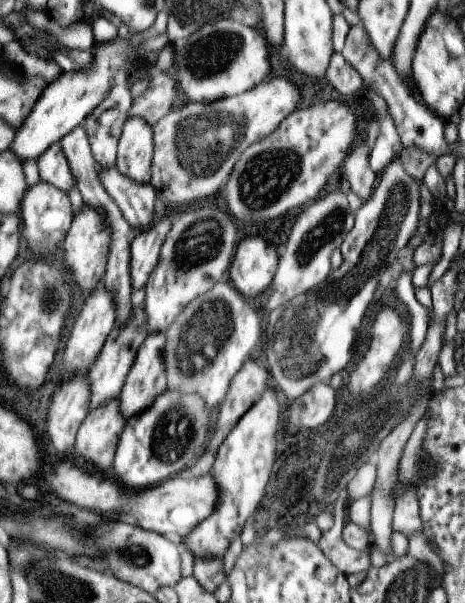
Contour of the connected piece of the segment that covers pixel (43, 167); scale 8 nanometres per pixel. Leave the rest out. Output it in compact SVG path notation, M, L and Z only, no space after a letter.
M58 141L53 142L42 154L38 155L36 164L38 177L42 182L51 184L65 193L74 184L73 176Z

